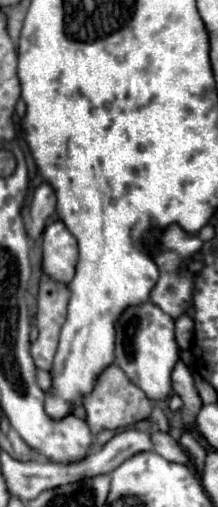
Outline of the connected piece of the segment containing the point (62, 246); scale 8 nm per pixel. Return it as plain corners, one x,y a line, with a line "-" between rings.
62,220
46,226
42,234
42,264
50,278
60,282
70,282
74,278
74,266
78,260
78,244
72,232

